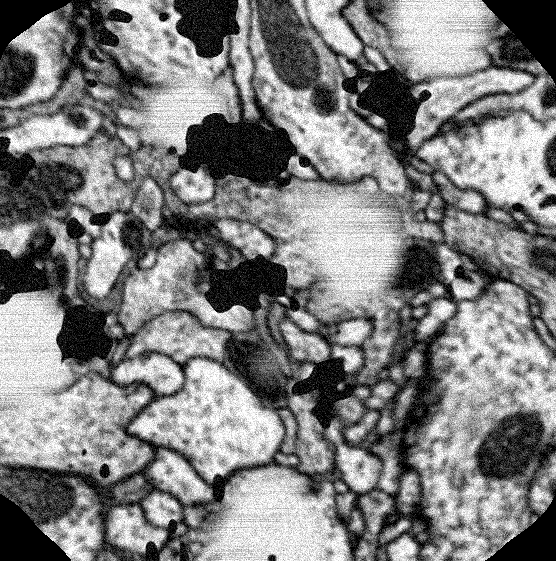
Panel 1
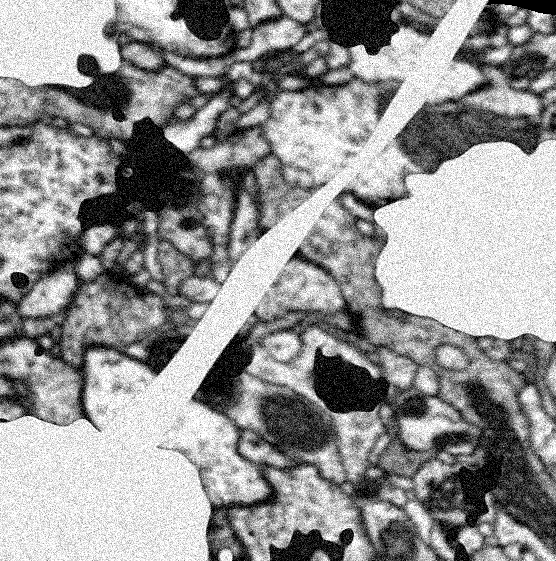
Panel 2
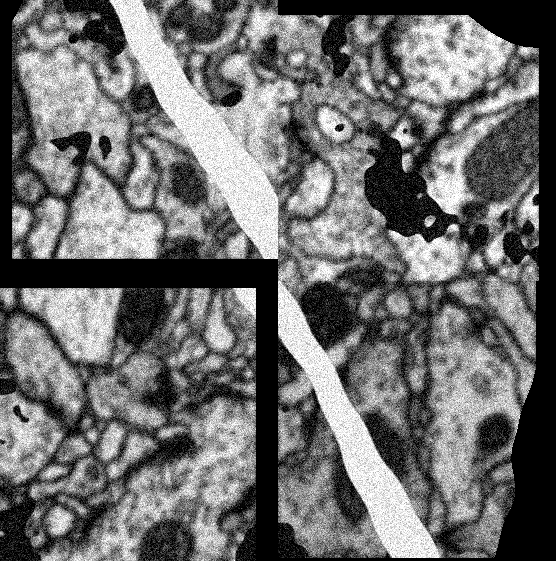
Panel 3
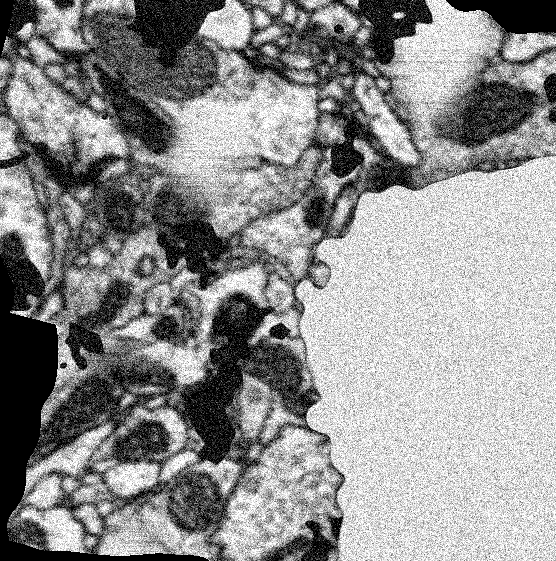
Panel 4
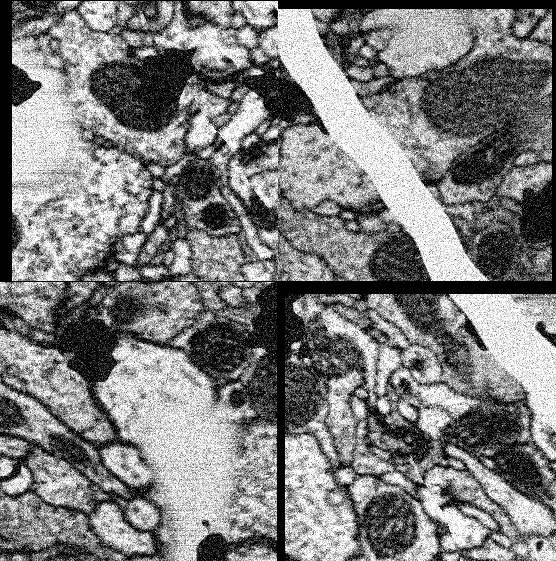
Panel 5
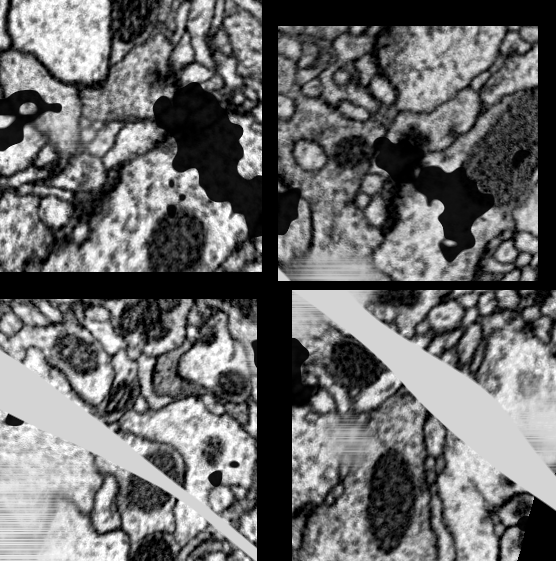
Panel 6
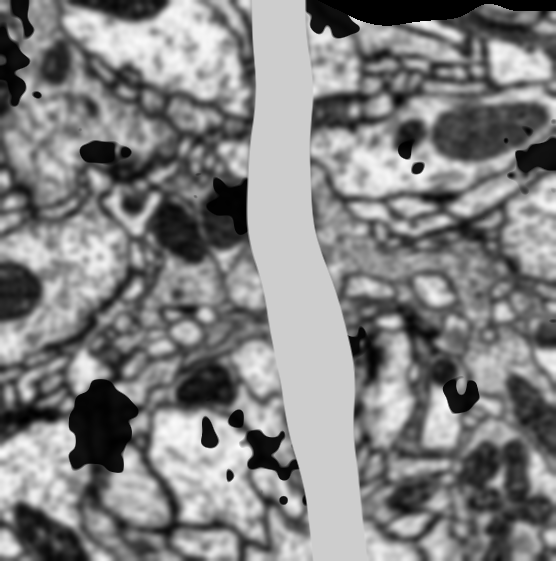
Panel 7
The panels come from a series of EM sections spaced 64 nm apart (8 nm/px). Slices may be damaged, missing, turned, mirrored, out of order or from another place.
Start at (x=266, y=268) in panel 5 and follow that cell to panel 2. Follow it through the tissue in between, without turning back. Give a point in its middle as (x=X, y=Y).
(x=203, y=290)

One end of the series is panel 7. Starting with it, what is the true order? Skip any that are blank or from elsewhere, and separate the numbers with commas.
7, 1, 3, 6, 2, 4, 5

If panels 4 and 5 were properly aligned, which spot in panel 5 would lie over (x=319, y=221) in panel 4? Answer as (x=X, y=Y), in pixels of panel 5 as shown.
(x=261, y=226)

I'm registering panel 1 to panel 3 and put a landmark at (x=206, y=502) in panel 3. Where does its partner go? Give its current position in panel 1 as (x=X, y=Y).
(x=511, y=383)

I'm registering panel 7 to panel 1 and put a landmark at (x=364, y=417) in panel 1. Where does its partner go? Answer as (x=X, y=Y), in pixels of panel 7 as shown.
(x=121, y=337)

